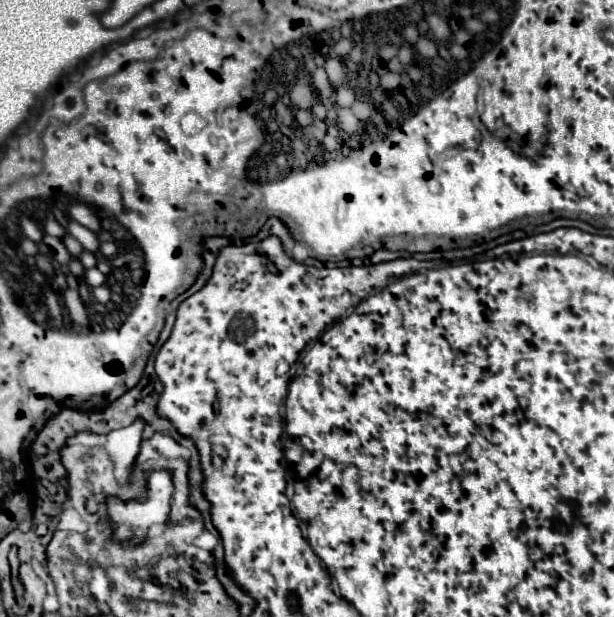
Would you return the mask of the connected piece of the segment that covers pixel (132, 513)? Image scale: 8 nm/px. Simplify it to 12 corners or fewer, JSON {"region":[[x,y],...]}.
{"region":[[168,470],[148,474],[148,500],[108,498],[114,538],[144,540],[170,514]]}

